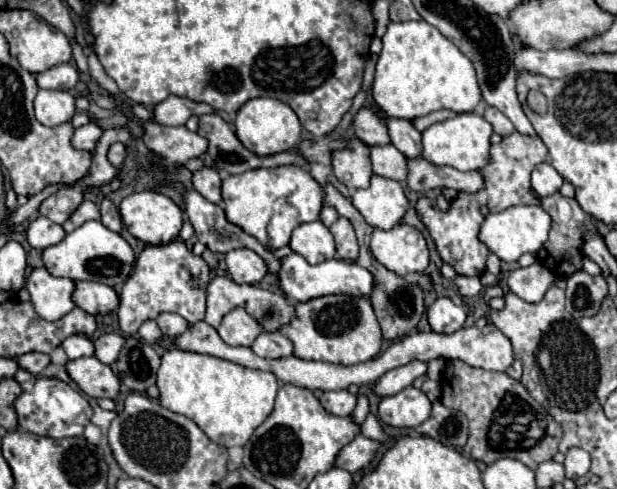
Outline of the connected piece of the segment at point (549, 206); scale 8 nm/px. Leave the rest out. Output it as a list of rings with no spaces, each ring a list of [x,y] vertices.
[[[559,192],[553,196],[545,196],[541,198],[541,206],[543,210],[551,216],[551,230],[549,230],[549,238],[547,242],[537,250],[537,260],[549,268],[555,276],[571,276],[579,270],[583,270],[583,242],[585,242],[585,234],[597,234],[597,226],[593,224],[591,216],[585,214],[581,210],[581,206],[577,204],[575,198],[565,198]]]

